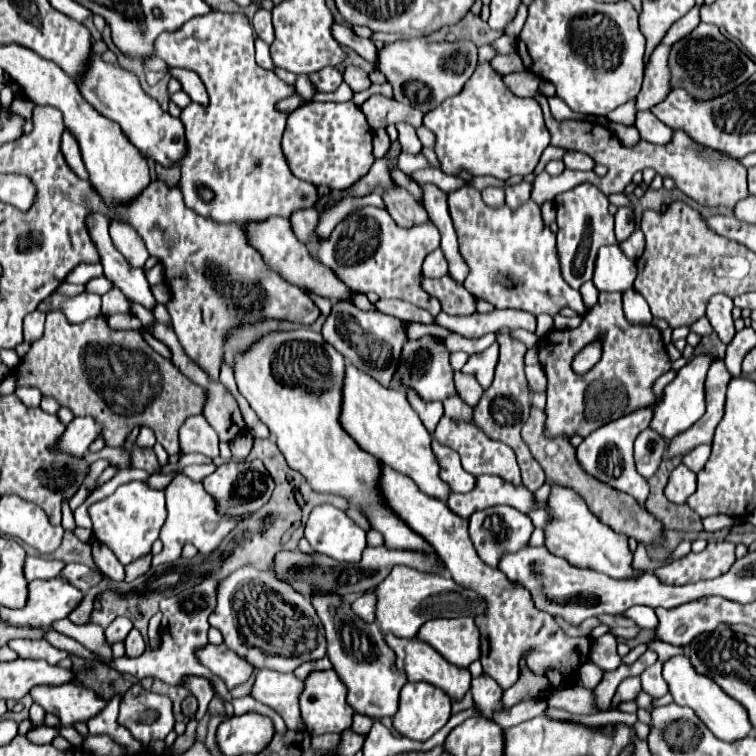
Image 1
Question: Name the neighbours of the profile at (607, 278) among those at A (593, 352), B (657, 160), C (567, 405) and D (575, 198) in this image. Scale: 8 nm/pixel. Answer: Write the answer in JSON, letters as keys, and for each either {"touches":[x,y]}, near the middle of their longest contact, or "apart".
{"A":"apart","B":"apart","C":{"touches":[612,291]},"D":{"touches":[596,256]}}

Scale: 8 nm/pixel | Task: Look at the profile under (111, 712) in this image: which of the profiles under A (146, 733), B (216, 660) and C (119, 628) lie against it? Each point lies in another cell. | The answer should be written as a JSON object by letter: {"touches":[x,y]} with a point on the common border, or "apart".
{"A":{"touches":[125,725]},"B":"apart","C":"apart"}

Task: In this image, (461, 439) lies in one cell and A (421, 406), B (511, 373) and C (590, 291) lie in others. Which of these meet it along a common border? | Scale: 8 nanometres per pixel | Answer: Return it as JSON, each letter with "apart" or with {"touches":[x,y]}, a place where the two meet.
{"A":{"touches":[437,423]},"B":{"touches":[501,442]},"C":"apart"}

